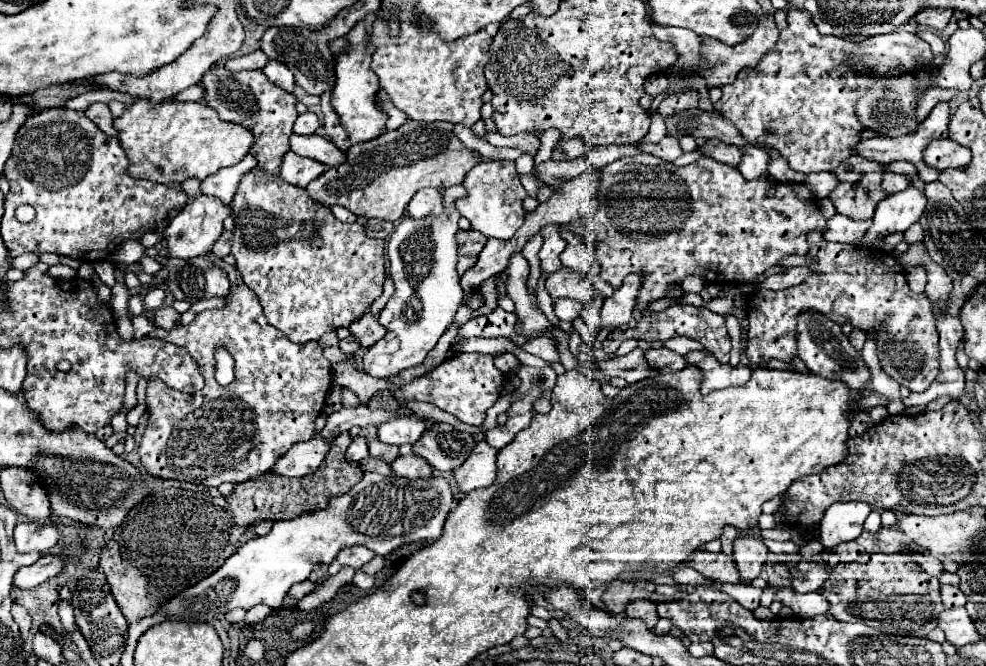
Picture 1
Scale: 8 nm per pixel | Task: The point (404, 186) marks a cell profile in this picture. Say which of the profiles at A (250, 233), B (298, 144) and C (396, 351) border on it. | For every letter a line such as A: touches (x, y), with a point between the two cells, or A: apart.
A: touches (314, 200)
B: touches (340, 164)
C: touches (450, 186)

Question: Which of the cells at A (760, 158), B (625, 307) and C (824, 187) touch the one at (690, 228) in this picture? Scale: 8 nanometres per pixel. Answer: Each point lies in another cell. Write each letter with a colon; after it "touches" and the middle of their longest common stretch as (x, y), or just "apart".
A: touches (746, 178)
B: touches (638, 288)
C: touches (809, 191)

